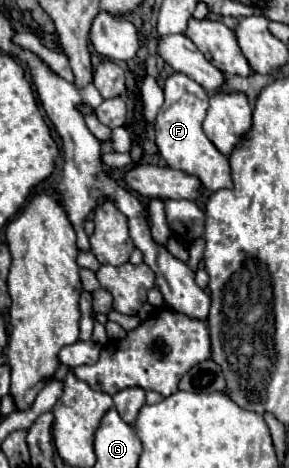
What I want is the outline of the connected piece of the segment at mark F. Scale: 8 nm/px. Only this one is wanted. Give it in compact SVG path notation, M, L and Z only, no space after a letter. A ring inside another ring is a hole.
M175 72L165 80L163 86L165 92L165 104L161 106L157 114L155 124L155 136L157 136L157 148L161 158L175 170L183 170L187 174L193 174L201 178L203 188L209 192L217 192L221 188L231 188L231 174L229 174L229 160L211 144L211 140L205 136L201 124L207 114L207 92L189 76Z

